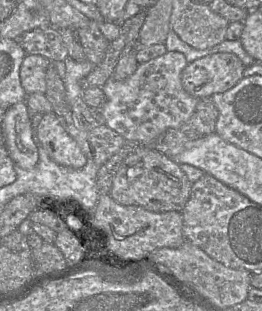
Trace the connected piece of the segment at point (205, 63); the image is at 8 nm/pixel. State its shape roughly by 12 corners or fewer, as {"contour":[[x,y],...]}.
{"contour":[[210,54],[187,64],[182,86],[211,98],[244,77],[235,54]]}

